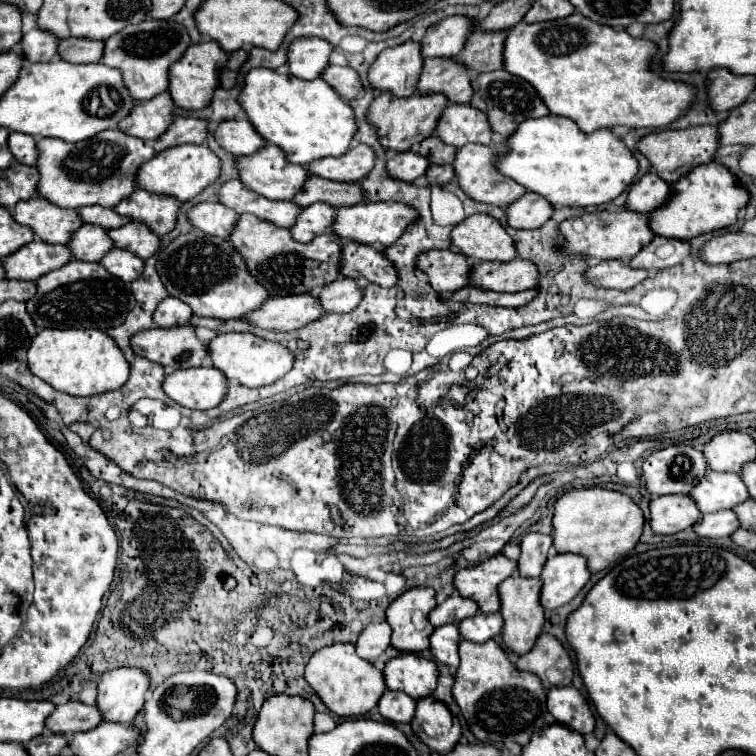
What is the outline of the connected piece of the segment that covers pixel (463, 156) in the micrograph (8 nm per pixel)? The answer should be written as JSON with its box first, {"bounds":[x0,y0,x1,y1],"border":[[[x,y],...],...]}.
{"bounds":[454,142,528,208],"border":[[[496,142],[492,146],[468,144],[468,146],[458,148],[456,160],[454,160],[454,172],[456,172],[460,188],[476,202],[494,204],[494,206],[502,206],[502,208],[506,208],[516,198],[524,196],[528,192],[528,190],[524,190],[524,186],[512,182],[512,178],[504,178],[504,174],[500,174],[500,170],[496,170],[496,162],[500,158],[504,158],[506,154],[508,154],[508,144],[506,142]]]}

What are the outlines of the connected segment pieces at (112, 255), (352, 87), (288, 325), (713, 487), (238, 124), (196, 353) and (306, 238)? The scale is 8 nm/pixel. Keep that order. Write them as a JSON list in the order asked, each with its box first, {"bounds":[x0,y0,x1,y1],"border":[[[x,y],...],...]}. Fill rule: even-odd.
[{"bounds":[100,248,144,282],"border":[[[112,248],[100,264],[112,274],[122,278],[124,282],[134,282],[144,272],[144,260],[136,258],[136,254],[128,254],[128,250],[116,250]]]},{"bounds":[322,66,364,100],"border":[[[328,66],[322,78],[346,100],[354,100],[364,92],[360,74],[350,66]]]},{"bounds":[246,292,326,332],"border":[[[306,292],[268,298],[260,310],[254,310],[246,318],[262,328],[290,332],[320,320],[324,314],[326,312],[320,306],[320,300]]]},{"bounds":[688,472,748,514],"border":[[[708,472],[688,494],[694,498],[702,514],[724,510],[708,506],[736,506],[748,498],[748,490],[738,474],[732,472]]]},{"bounds":[214,118,266,156],"border":[[[238,118],[238,120],[228,120],[222,122],[216,132],[214,132],[218,144],[232,152],[234,156],[244,156],[244,154],[254,154],[256,150],[260,150],[260,146],[266,146],[264,138],[260,138],[260,134],[256,134],[256,130],[252,130],[252,122]]]},{"bounds":[132,326,208,370],"border":[[[196,326],[150,328],[132,338],[136,354],[162,364],[166,370],[202,366],[208,358],[208,344],[196,336]]]},{"bounds":[290,202,336,244],"border":[[[318,202],[318,204],[304,208],[300,212],[296,224],[290,228],[294,240],[308,244],[316,236],[332,232],[332,218],[336,218],[336,208],[324,206],[324,202]]]}]

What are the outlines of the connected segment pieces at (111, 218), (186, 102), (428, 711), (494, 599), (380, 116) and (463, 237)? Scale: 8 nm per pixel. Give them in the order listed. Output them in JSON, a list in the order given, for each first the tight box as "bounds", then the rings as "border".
[{"bounds":[80,206,128,230],"border":[[[86,206],[80,210],[80,218],[84,222],[98,224],[108,230],[116,228],[116,226],[124,226],[124,222],[128,222],[128,218],[120,218],[120,214],[116,214],[116,210],[106,208],[106,206]]]},{"bounds":[168,40,228,110],"border":[[[204,40],[200,44],[192,44],[186,50],[186,54],[178,62],[174,62],[170,68],[168,92],[172,94],[174,104],[184,110],[202,110],[204,106],[208,106],[208,102],[212,102],[212,90],[216,90],[218,86],[216,84],[218,70],[224,68],[224,62],[228,62],[228,54],[220,50],[218,42]]]},{"bounds":[412,696,460,754],"border":[[[428,696],[418,700],[416,714],[412,718],[414,734],[434,752],[446,754],[460,740],[460,722],[450,714],[446,704]]]},{"bounds":[452,554,516,614],"border":[[[496,554],[476,566],[458,570],[452,584],[460,592],[460,596],[472,598],[478,604],[480,612],[490,614],[490,612],[498,612],[500,608],[496,586],[504,578],[508,578],[514,570],[516,570],[516,562],[508,560],[504,554]]]},{"bounds":[368,90,448,152],"border":[[[384,90],[374,98],[368,110],[368,120],[378,128],[380,142],[388,150],[406,152],[412,146],[420,144],[424,138],[434,134],[436,122],[440,120],[440,114],[446,110],[446,106],[448,106],[448,98],[444,98],[444,94],[416,94],[414,92],[408,98],[396,98],[388,94],[388,90]]]},{"bounds":[452,214,516,262],"border":[[[490,214],[464,218],[452,230],[452,244],[468,258],[510,262],[516,258],[516,246],[506,228]]]}]

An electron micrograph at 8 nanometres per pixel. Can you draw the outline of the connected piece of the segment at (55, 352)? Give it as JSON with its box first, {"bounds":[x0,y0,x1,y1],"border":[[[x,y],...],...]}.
{"bounds":[28,328,130,396],"border":[[[44,328],[32,340],[28,350],[28,366],[38,378],[72,396],[94,396],[120,390],[130,378],[130,366],[124,352],[106,332],[94,328]]]}

